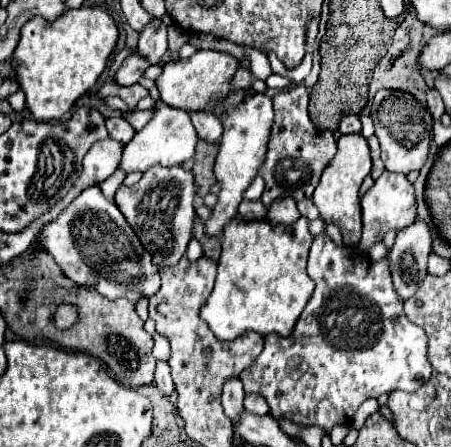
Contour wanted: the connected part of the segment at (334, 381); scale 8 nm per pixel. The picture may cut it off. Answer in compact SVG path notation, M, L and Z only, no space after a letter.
M326 233L314 237L312 249L310 249L310 259L308 259L308 275L316 283L316 289L314 289L308 305L304 307L298 323L292 329L292 333L288 337L280 337L276 333L266 335L264 337L264 349L262 349L262 353L256 357L256 361L248 369L244 369L240 373L240 381L244 383L244 391L246 393L258 393L258 395L262 395L268 401L272 417L286 417L286 419L290 419L292 423L298 423L298 425L320 425L322 429L330 431L334 425L350 425L354 411L366 399L370 399L370 397L378 399L382 393L390 393L390 391L396 391L396 389L400 389L400 391L416 391L430 377L430 365L428 365L428 357L426 357L426 333L424 333L424 329L420 329L418 325L414 325L406 317L406 313L404 313L404 299L400 299L398 293L394 293L394 287L392 287L388 259L372 261L370 257L366 257L366 253L348 253L348 251L356 251L356 249L346 249L346 247L336 245Z

